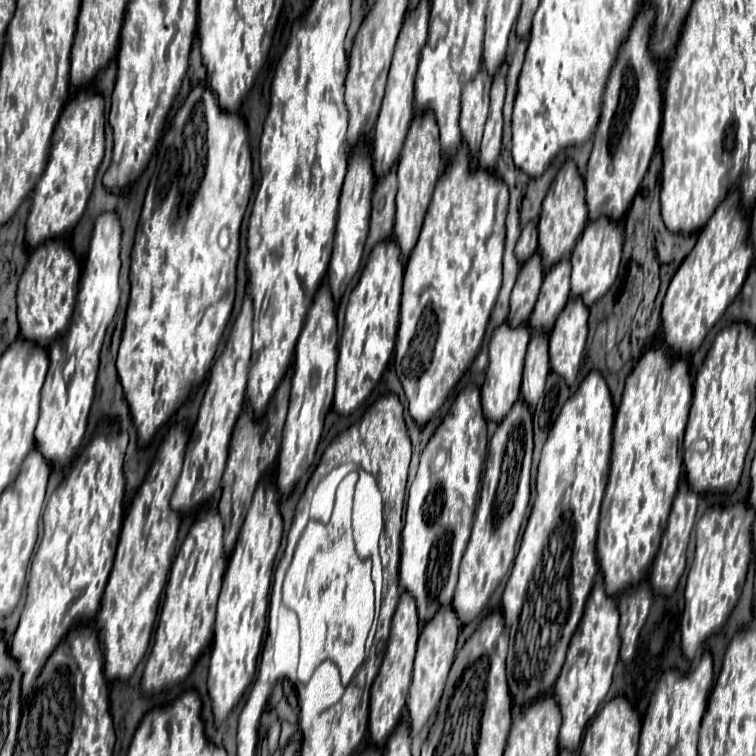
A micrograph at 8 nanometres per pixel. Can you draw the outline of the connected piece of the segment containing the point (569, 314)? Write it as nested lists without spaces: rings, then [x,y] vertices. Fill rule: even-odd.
[[[575,298],[565,306],[549,334],[551,370],[565,378],[569,386],[579,374],[587,332],[587,306]]]

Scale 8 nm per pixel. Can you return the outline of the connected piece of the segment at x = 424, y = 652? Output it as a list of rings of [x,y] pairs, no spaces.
[[[439,608],[435,618],[425,624],[419,644],[417,644],[417,656],[415,656],[415,668],[413,668],[413,682],[411,682],[411,694],[409,694],[409,722],[411,722],[411,736],[415,738],[421,728],[427,724],[431,714],[437,710],[439,700],[443,696],[445,680],[449,676],[453,658],[455,658],[455,646],[457,646],[457,636],[461,630],[461,622],[457,614],[451,608]]]

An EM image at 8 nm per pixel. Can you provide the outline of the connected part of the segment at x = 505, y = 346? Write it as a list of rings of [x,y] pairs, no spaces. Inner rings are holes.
[[[503,324],[493,332],[493,338],[489,342],[487,378],[481,388],[481,402],[483,402],[483,412],[487,420],[493,420],[499,424],[511,412],[511,406],[517,402],[521,394],[521,374],[523,374],[523,362],[525,362],[529,338],[531,338],[531,330],[527,326],[511,328]]]

